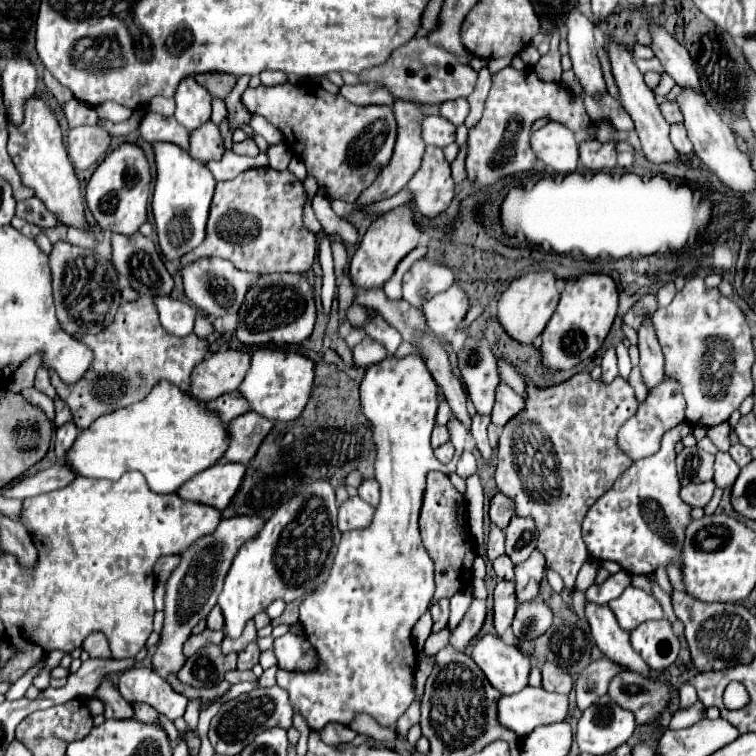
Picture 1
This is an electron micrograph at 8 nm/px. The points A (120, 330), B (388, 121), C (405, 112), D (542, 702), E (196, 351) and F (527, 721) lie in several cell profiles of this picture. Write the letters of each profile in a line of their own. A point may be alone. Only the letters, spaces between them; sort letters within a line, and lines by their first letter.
A E
B
C
D F

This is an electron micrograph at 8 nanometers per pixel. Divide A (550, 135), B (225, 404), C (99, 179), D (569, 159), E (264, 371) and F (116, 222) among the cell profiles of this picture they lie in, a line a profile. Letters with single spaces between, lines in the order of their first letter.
A D
B
C F
E

